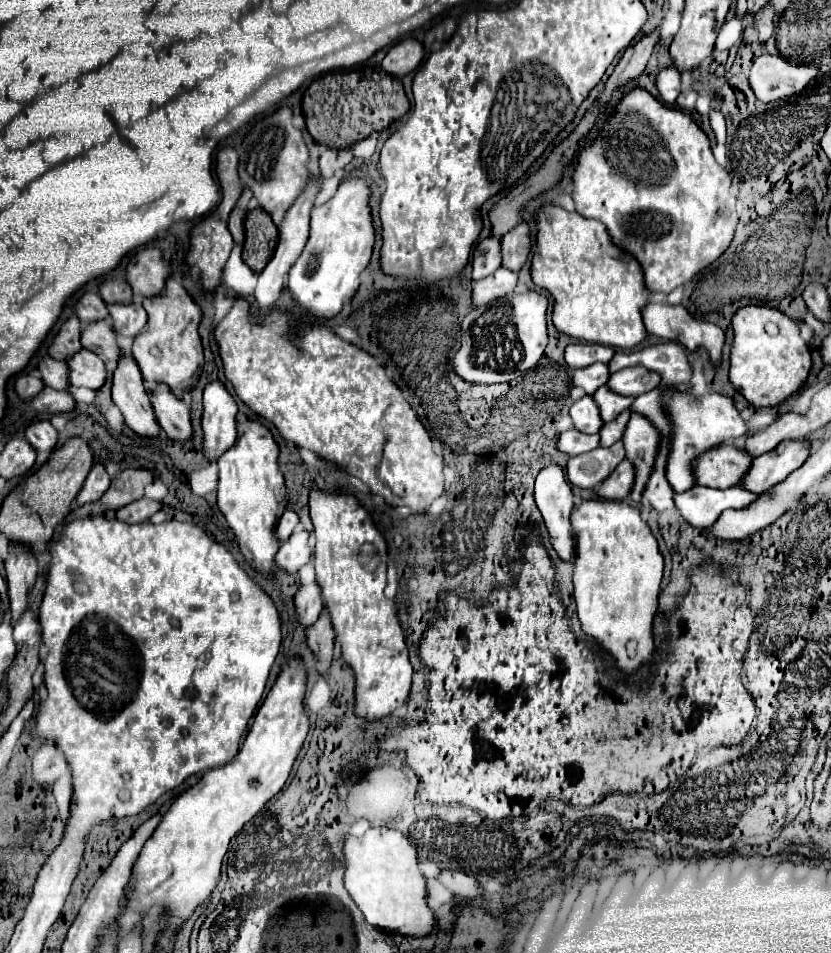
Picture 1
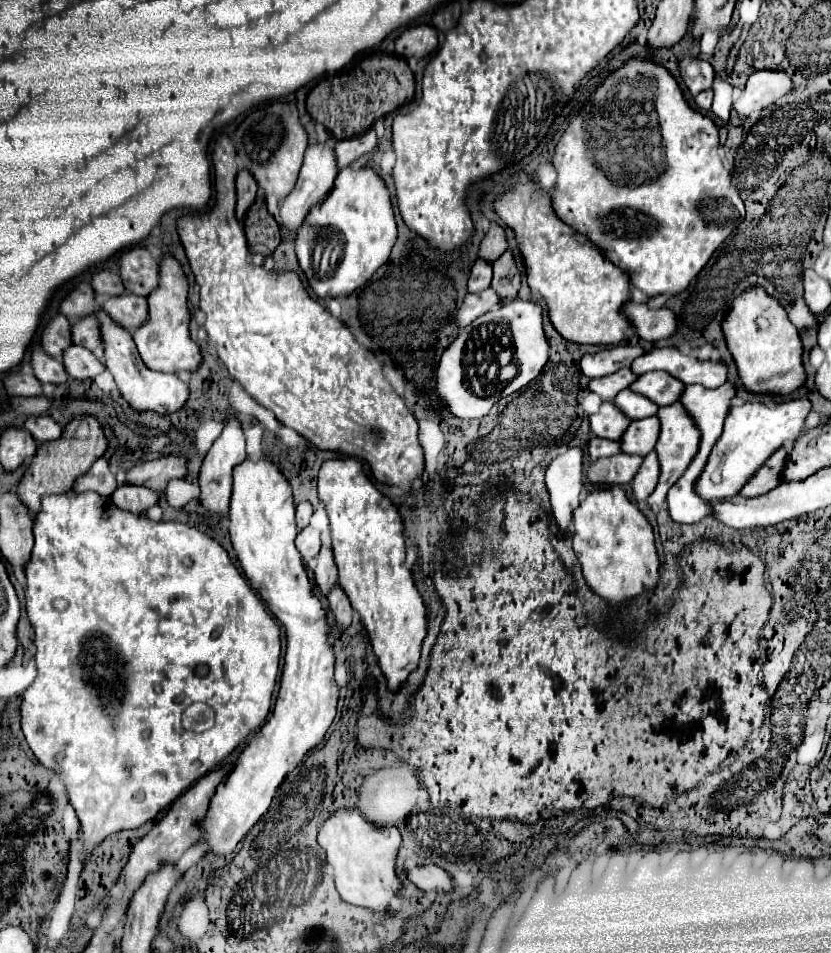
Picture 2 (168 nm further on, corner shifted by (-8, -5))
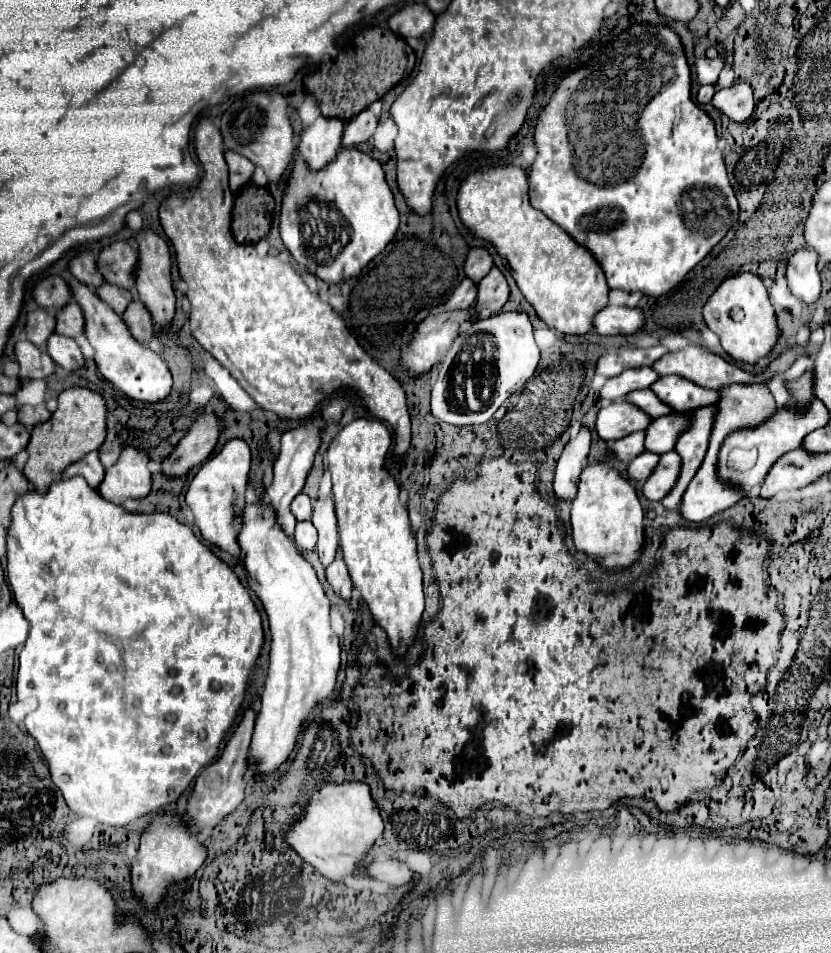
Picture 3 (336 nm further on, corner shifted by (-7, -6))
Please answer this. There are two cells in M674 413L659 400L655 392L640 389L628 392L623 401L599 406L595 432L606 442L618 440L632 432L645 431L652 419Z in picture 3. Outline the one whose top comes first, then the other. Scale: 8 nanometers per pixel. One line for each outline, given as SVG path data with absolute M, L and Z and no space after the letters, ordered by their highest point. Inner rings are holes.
M649 389L628 392L628 394L624 396L623 401L629 402L629 404L634 404L637 408L643 409L643 412L647 413L648 416L651 416L652 419L674 413L670 406L659 400L656 393Z
M614 402L605 407L599 406L595 432L602 440L609 442L632 432L645 431L651 420L651 416L634 404Z

